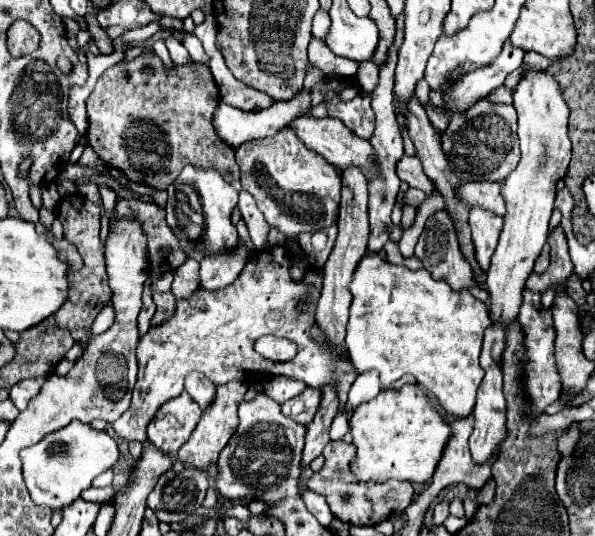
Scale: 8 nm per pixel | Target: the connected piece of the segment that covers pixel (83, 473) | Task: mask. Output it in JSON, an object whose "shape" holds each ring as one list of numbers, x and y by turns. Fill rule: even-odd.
{"shape":[[71,421,67,427,43,437,37,445,23,449,21,459,25,485,31,493,31,499,37,505,61,509,79,499,81,491,89,489,95,477,115,465,115,461,119,459,119,447,107,431,95,431,91,425],[53,445,59,445,61,449,53,451]]}

